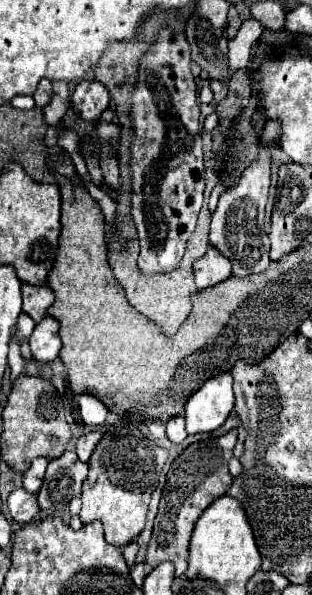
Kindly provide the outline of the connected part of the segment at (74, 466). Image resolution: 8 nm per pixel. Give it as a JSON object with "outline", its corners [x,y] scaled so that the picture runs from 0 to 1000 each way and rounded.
{"outline":[[[208,758],[189,771],[163,775],[157,785],[151,785],[151,795],[144,795],[144,805],[138,805],[138,815],[131,815],[131,825],[125,825],[125,849],[131,855],[151,862],[151,866],[183,866],[196,862],[208,852],[221,852],[228,839],[260,832],[260,815],[266,808],[279,805],[279,795],[285,795],[285,782],[253,775],[247,761],[240,758]]]}

